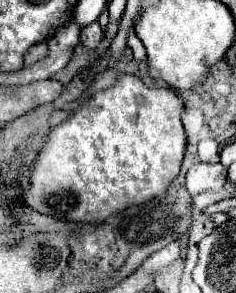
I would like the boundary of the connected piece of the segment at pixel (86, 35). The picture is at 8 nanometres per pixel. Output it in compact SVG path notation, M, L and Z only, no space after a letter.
M97 21L87 25L87 27L83 27L81 33L79 33L79 43L83 47L87 47L87 49L95 49L101 43L101 39L103 39L103 31L101 31Z

